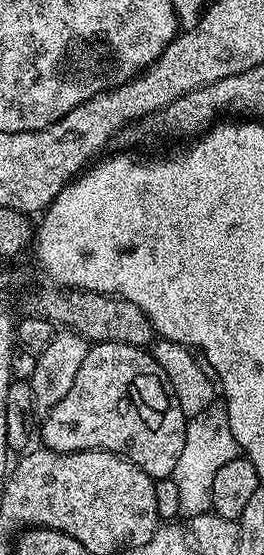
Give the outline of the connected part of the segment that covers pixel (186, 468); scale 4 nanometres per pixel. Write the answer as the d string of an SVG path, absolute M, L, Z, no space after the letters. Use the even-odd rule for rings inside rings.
M215 402L209 403L197 416L189 419L186 426L186 442L182 442L182 454L174 466L170 479L178 486L182 502L194 502L197 498L212 498L214 478L218 470L226 466L237 455L238 441L232 429L232 419L227 407L220 408Z

